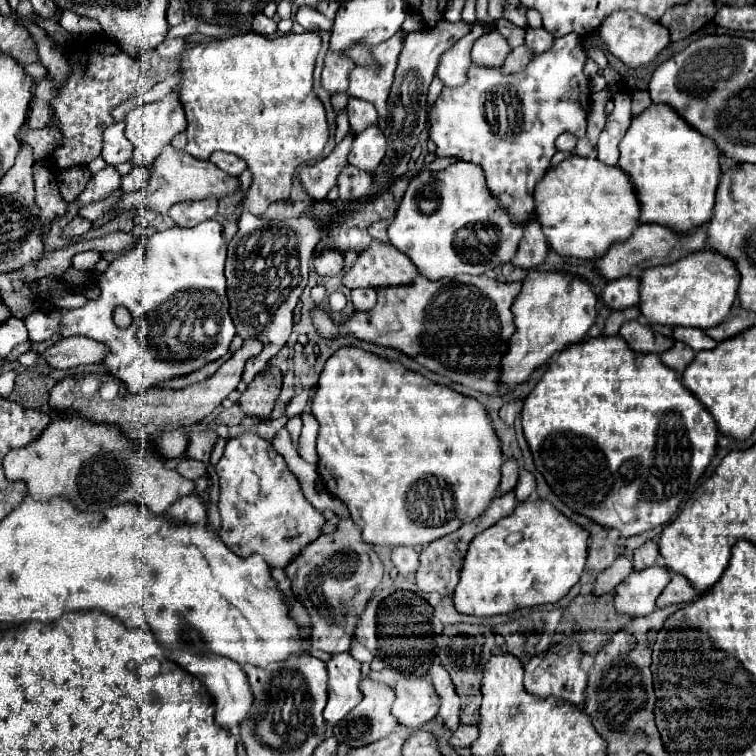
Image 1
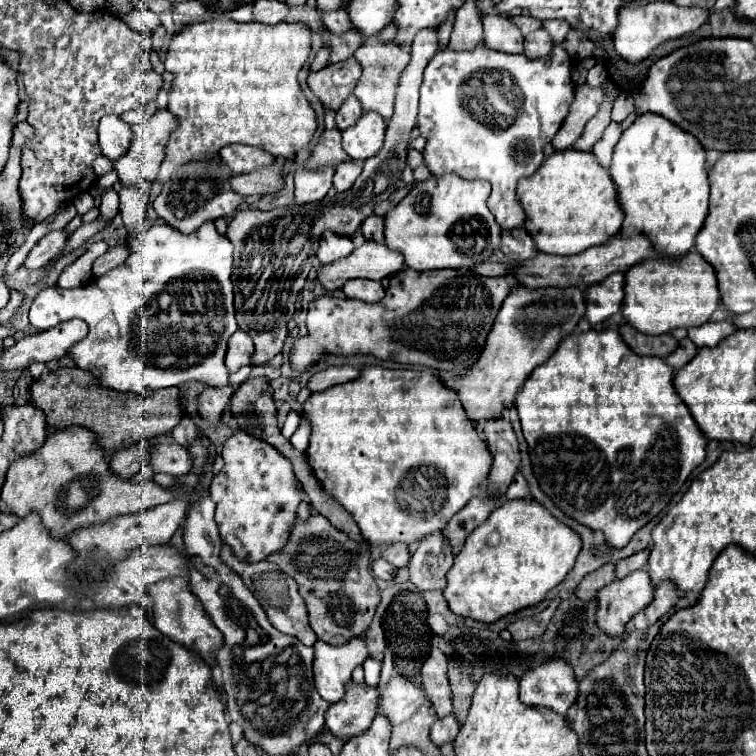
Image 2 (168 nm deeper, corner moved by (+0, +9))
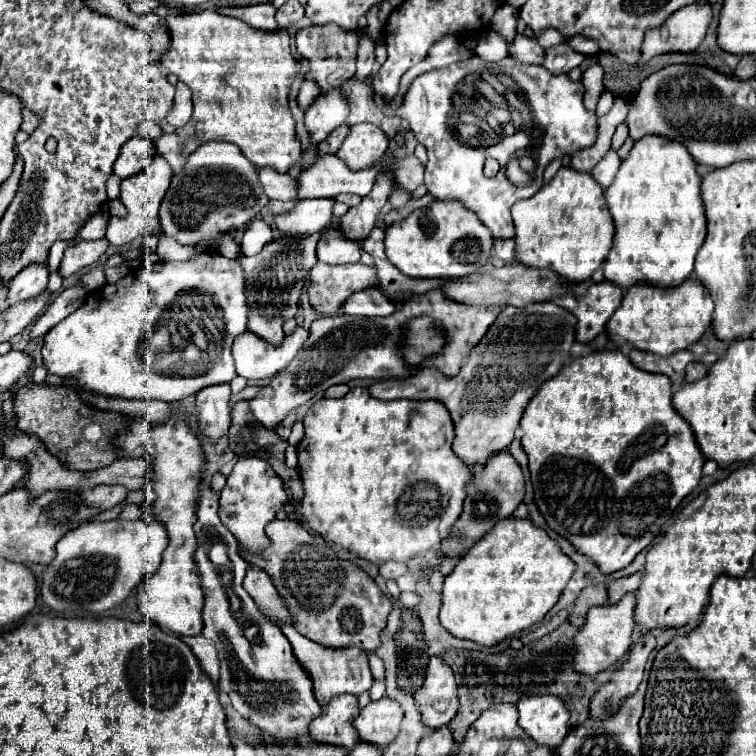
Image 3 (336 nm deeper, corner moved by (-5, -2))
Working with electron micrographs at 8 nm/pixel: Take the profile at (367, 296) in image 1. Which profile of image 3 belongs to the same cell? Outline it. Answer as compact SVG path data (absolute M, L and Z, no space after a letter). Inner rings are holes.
M370 287L366 291L360 291L360 293L354 293L352 297L348 297L342 311L346 315L364 315L364 317L382 315L382 317L386 317L386 315L394 313L394 303L380 287Z

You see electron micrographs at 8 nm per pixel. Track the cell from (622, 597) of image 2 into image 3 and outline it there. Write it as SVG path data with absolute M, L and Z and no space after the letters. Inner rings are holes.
M634 593L624 595L620 599L620 603L616 603L616 605L600 605L600 607L592 607L588 611L584 627L574 637L574 645L578 649L578 653L574 657L576 671L586 673L586 675L596 675L598 671L610 667L612 663L616 663L618 659L622 659L626 655L626 651L632 645L632 641L630 641L632 631L634 631L634 627L638 627L636 619L634 619L634 611L636 611Z

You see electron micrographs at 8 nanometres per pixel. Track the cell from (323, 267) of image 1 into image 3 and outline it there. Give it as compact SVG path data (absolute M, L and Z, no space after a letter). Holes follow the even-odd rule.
M330 227L328 231L324 231L322 239L318 241L316 255L318 255L318 261L328 263L328 265L356 263L360 261L360 245L340 235L336 227Z

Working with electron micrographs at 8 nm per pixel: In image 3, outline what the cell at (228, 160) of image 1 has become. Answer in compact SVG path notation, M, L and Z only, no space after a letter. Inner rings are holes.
M264 167L264 169L258 169L258 179L264 187L264 193L270 199L280 199L280 201L298 199L296 181L288 173L280 175L280 173L272 171L272 167Z

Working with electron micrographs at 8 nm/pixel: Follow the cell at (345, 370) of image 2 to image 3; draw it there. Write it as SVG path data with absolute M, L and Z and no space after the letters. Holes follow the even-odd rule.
M422 369L418 371L418 375L408 375L404 379L386 379L386 381L376 381L372 383L370 395L378 397L378 399L438 399L446 405L446 409L452 415L454 421L454 429L456 429L456 439L454 439L454 453L466 463L466 465L474 465L474 463L486 463L486 459L492 453L498 453L502 449L506 449L512 441L514 441L514 433L518 429L518 421L522 417L522 411L528 403L528 399L532 397L532 389L518 389L510 399L506 401L494 401L494 403L486 403L478 401L472 403L464 397L466 387L470 385L472 377L466 377L464 371L460 373L460 377L456 381L440 375L434 369Z

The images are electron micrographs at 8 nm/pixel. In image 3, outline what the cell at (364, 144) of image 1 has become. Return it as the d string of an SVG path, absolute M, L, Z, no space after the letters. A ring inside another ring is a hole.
M358 123L350 127L348 137L344 139L342 147L336 151L336 155L352 169L368 169L374 167L384 153L388 151L388 137L380 127L372 123Z

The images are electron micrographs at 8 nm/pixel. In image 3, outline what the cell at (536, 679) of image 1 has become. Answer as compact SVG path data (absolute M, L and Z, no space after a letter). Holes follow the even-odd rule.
M560 695L522 697L518 701L518 725L542 745L556 749L568 733L568 707Z

